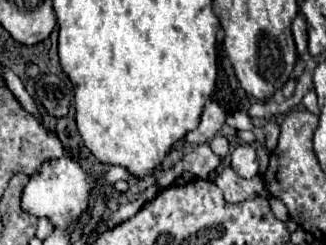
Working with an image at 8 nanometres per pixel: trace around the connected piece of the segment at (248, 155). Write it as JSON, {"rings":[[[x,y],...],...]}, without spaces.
{"rings":[[[239,145],[231,153],[231,167],[245,179],[253,179],[259,173],[259,155],[257,145]]]}

